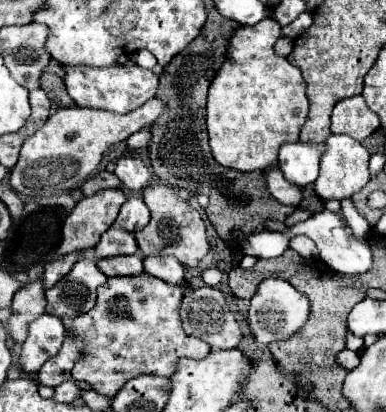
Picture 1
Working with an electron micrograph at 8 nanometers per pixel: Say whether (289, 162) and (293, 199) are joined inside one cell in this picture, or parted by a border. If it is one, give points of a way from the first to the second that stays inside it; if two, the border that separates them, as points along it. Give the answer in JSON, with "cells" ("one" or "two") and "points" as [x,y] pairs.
{"cells":"two","points":[[277,168],[280,168],[282,175],[284,175],[284,177],[290,183],[298,185],[298,187],[301,188]]}

